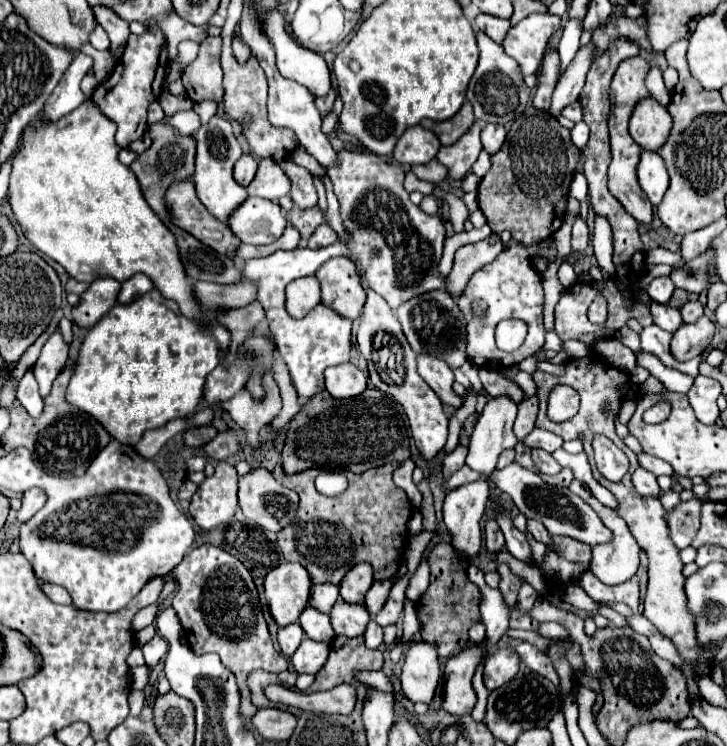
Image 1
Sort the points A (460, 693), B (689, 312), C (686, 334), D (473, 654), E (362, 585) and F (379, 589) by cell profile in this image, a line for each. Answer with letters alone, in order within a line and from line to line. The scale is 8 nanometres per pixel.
A D
B
C
E
F

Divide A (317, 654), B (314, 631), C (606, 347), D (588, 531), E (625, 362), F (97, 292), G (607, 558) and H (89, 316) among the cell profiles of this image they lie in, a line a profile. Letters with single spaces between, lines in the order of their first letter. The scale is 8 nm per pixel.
A
B
C E
D
F H
G

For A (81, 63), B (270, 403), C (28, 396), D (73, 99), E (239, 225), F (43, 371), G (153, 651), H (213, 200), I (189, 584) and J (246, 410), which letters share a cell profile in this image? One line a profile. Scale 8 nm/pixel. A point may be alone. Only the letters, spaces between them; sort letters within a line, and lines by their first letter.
A D
B J
C
E
F
G
H
I

